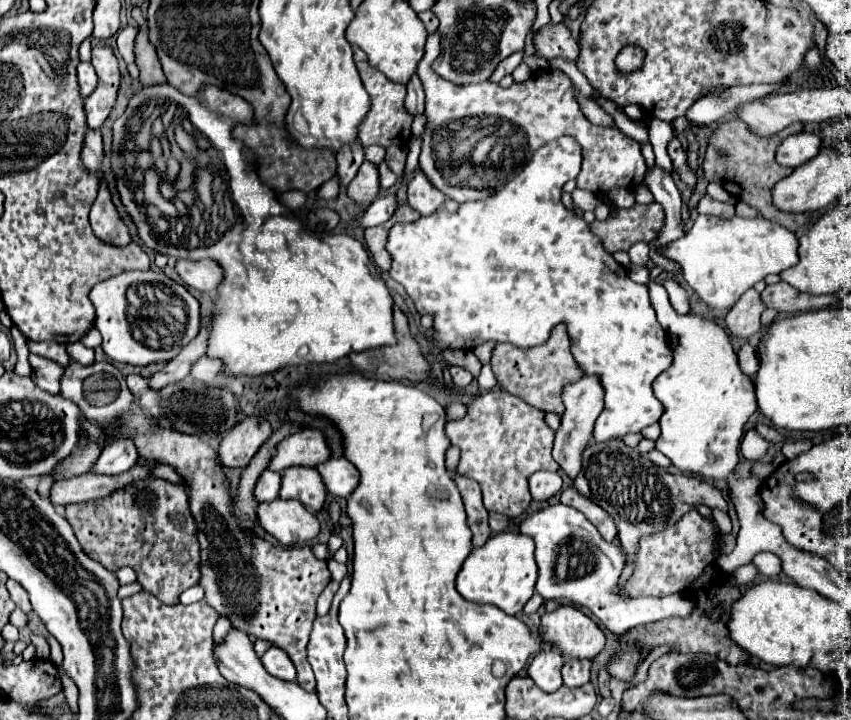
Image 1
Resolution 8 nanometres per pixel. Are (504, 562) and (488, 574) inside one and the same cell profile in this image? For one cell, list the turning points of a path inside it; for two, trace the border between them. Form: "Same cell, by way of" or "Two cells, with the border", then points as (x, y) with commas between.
Same cell, by way of (495, 565)

